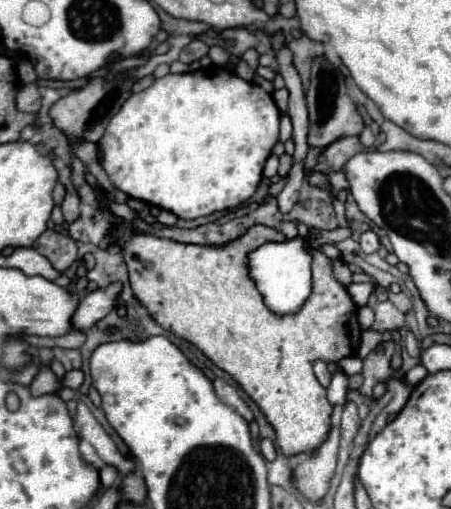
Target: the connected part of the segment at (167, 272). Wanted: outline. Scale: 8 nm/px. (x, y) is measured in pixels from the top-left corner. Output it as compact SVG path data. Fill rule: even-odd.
M113 192L101 196L101 210L123 220L123 224L111 224L109 234L115 238L115 244L123 250L123 258L129 270L129 284L133 288L135 298L149 310L153 320L169 330L171 334L189 340L201 352L205 352L213 364L229 372L243 390L257 402L261 412L265 412L267 420L273 424L277 432L277 444L285 456L293 456L299 452L315 450L327 438L331 428L331 404L327 402L325 388L317 382L313 374L313 362L317 358L325 362L337 362L343 356L351 356L357 352L359 344L359 322L357 322L357 306L353 304L347 288L333 276L331 260L323 252L315 252L313 256L313 292L309 300L303 304L301 312L293 316L273 316L269 308L265 308L261 294L253 288L253 280L247 276L245 256L253 248L261 246L269 240L285 240L285 236L273 228L255 224L239 238L223 244L223 246L201 246L201 244L181 244L169 238L157 238L149 234L141 234L133 228L131 220L137 218L137 212L128 204L117 202ZM355 328L355 344L351 342L351 330Z

